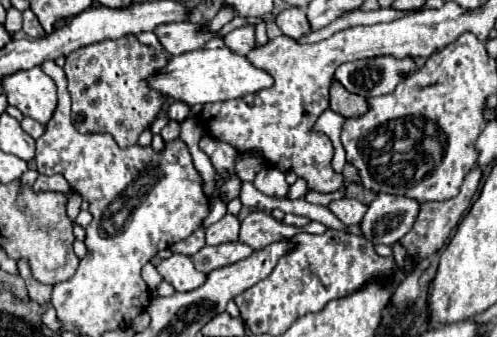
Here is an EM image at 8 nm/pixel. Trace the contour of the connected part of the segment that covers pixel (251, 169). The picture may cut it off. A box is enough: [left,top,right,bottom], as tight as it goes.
[235,154,267,182]

